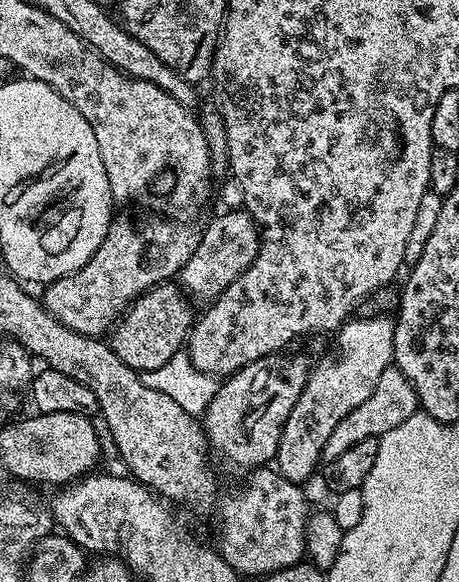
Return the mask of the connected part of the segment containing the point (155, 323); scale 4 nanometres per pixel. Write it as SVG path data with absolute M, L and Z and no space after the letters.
M165 281L140 295L120 316L110 332L110 345L130 369L138 372L159 369L185 346L194 314L189 296L175 282Z

